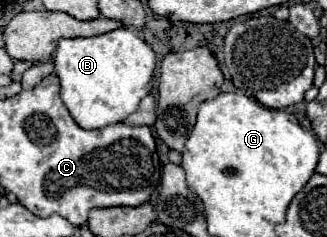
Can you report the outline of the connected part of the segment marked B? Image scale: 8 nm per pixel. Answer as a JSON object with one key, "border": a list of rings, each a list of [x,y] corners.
{"border":[[[121,27],[87,39],[59,39],[53,65],[71,117],[79,127],[93,131],[121,123],[137,111],[139,101],[153,87],[155,53],[133,29]]]}

